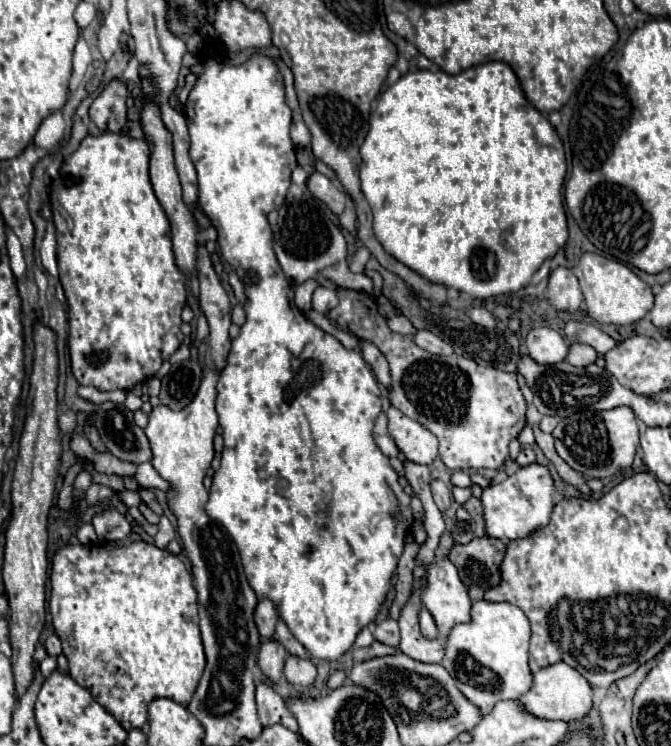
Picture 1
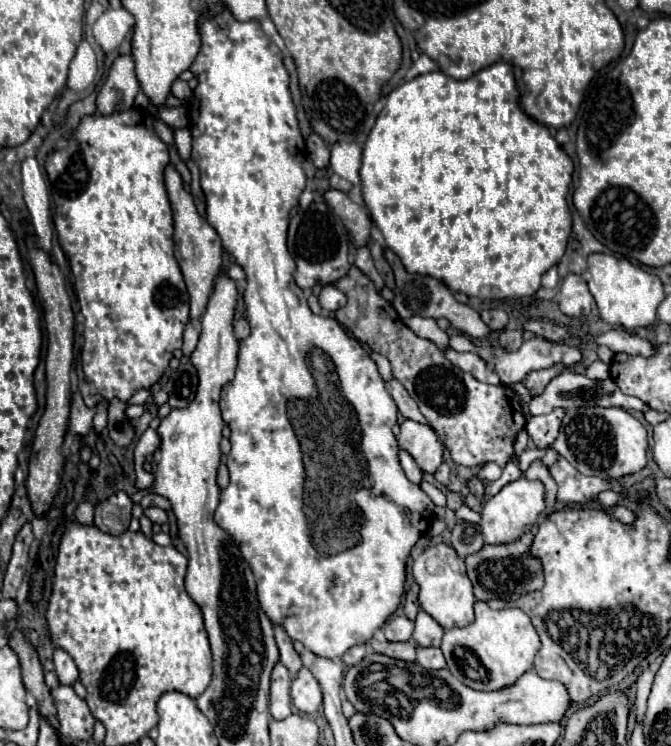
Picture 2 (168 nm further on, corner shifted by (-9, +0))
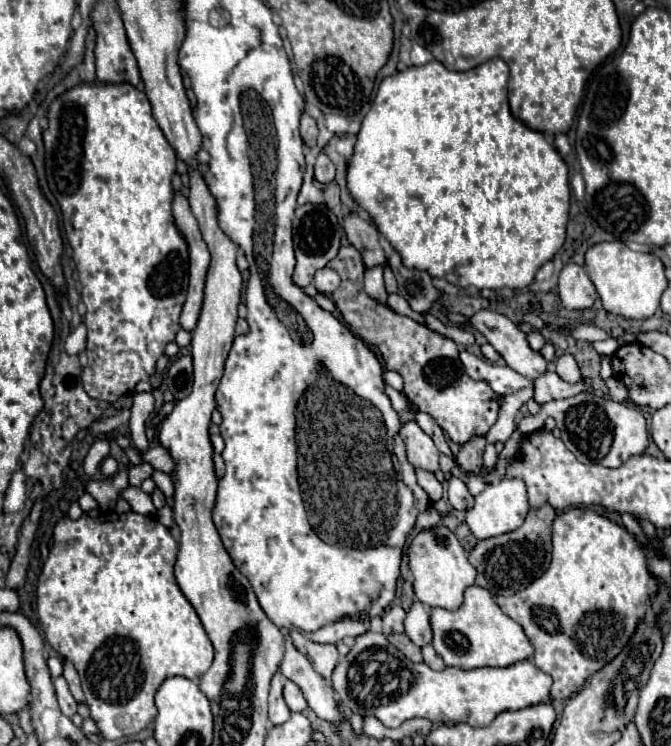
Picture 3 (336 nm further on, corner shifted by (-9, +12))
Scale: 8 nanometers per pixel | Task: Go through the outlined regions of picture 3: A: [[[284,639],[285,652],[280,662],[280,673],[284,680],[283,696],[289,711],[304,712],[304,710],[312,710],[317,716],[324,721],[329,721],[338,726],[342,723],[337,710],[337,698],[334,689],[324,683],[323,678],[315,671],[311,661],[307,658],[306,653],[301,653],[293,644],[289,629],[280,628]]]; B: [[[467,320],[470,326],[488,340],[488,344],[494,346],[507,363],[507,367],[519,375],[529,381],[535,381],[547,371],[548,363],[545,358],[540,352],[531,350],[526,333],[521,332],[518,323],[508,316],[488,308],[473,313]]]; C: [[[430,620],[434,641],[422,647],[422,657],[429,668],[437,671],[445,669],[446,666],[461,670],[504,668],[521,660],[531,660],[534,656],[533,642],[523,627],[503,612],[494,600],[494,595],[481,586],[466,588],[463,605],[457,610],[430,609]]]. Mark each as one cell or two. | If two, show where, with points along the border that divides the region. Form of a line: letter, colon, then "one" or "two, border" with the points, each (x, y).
A: two, border (284, 680), (286, 678), (290, 679), (301, 690), (308, 708)
B: one
C: two, border (430, 642), (438, 654), (446, 665)

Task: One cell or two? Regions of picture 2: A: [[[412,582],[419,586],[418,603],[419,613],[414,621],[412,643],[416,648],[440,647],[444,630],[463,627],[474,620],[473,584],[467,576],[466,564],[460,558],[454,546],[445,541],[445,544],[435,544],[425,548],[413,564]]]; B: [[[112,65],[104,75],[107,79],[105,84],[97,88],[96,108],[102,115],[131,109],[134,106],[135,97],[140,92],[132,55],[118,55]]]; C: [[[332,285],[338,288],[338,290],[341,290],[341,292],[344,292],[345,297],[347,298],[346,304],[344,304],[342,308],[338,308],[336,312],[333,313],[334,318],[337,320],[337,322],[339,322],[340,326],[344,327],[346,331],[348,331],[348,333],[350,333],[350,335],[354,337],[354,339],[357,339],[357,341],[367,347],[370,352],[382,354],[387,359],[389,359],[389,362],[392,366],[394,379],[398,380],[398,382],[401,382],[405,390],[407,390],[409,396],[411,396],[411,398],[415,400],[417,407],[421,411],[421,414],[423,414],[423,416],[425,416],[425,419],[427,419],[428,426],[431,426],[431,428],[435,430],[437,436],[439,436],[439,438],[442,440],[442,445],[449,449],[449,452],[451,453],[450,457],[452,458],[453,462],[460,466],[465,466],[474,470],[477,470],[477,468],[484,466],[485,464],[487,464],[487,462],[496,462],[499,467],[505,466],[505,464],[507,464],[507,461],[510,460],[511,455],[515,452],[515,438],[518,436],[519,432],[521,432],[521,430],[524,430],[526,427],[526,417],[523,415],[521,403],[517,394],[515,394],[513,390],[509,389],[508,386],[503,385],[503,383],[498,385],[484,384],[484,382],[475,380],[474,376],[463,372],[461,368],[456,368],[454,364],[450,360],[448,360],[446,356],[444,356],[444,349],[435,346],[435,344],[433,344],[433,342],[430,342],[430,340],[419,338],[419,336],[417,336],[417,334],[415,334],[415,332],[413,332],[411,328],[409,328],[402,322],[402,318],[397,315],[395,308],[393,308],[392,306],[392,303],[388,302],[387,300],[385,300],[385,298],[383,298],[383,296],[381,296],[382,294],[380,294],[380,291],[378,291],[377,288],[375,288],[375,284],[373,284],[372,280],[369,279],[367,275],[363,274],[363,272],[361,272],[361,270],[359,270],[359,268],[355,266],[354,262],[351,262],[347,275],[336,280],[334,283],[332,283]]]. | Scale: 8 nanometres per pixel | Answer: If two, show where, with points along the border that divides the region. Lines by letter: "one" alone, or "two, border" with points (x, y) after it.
A: two, border (420, 609), (426, 611), (444, 629)
B: one
C: one

